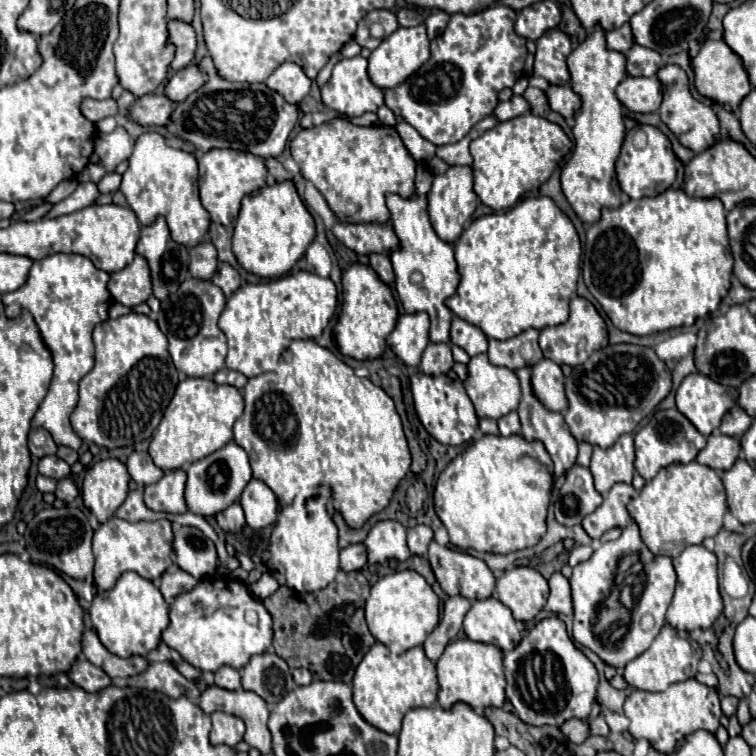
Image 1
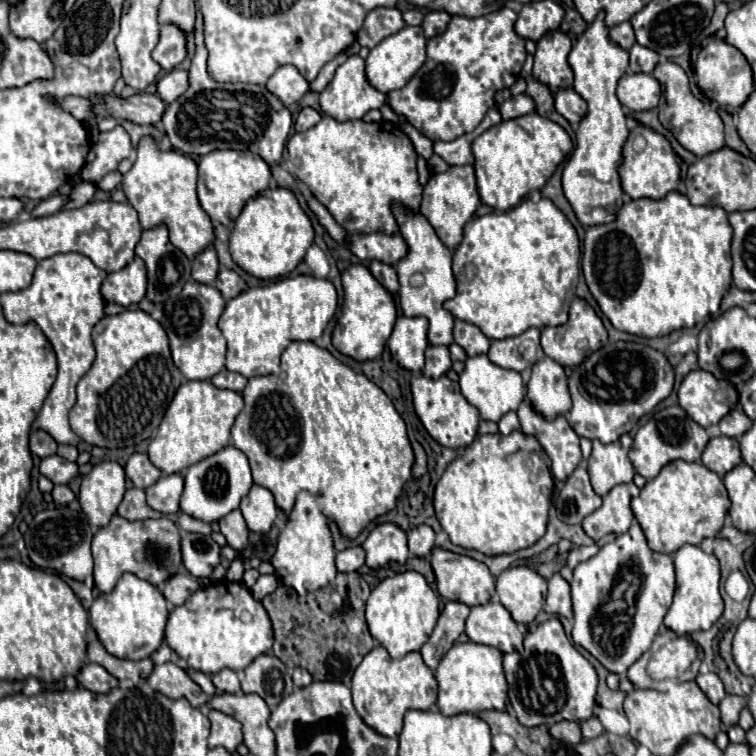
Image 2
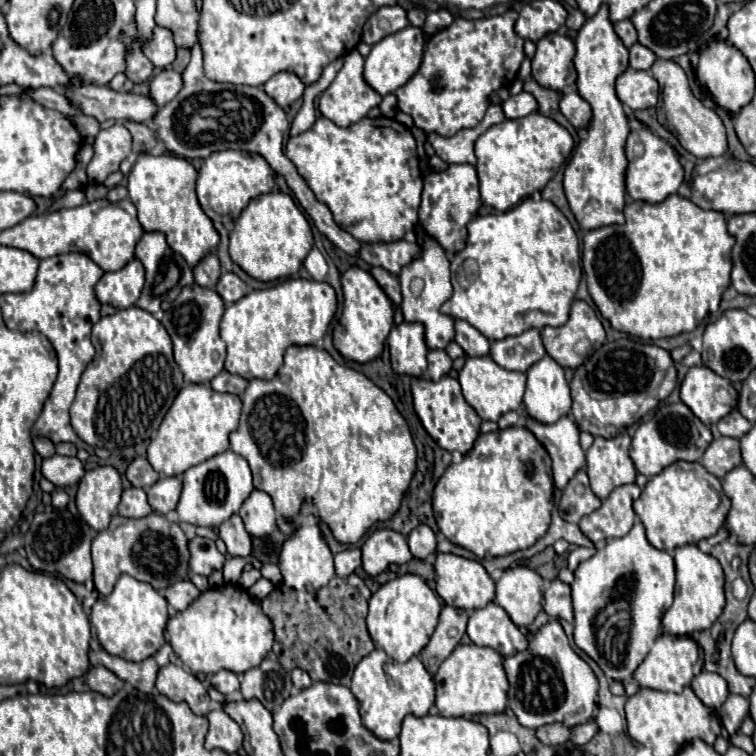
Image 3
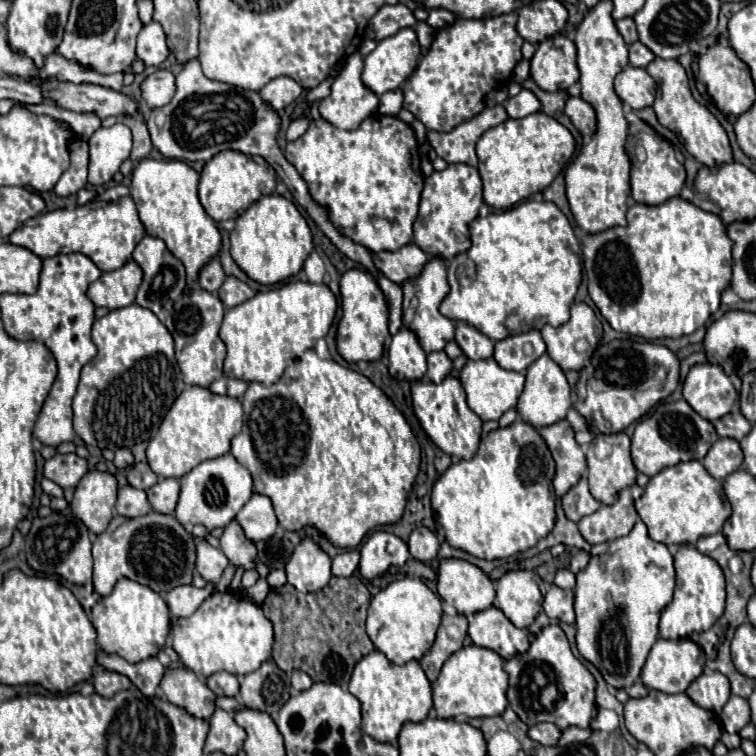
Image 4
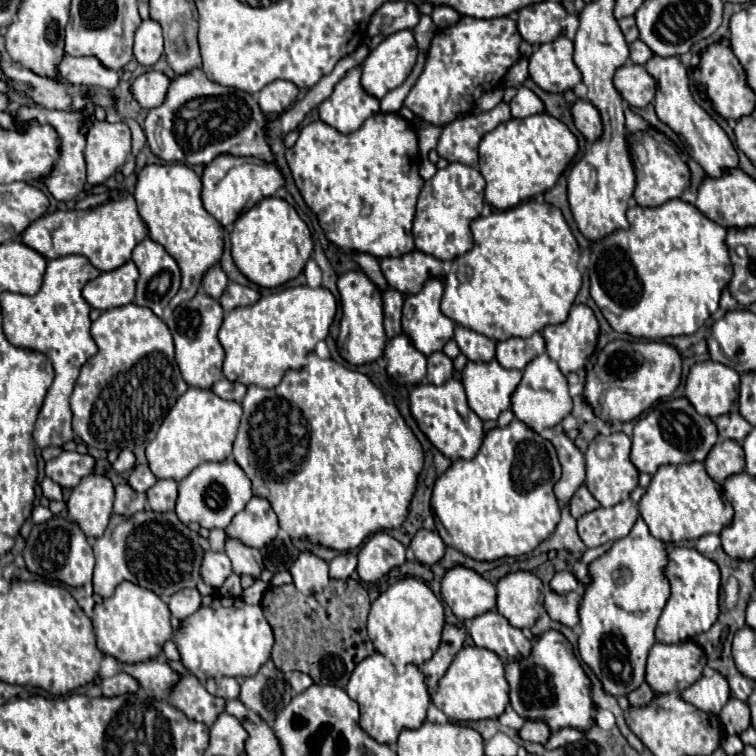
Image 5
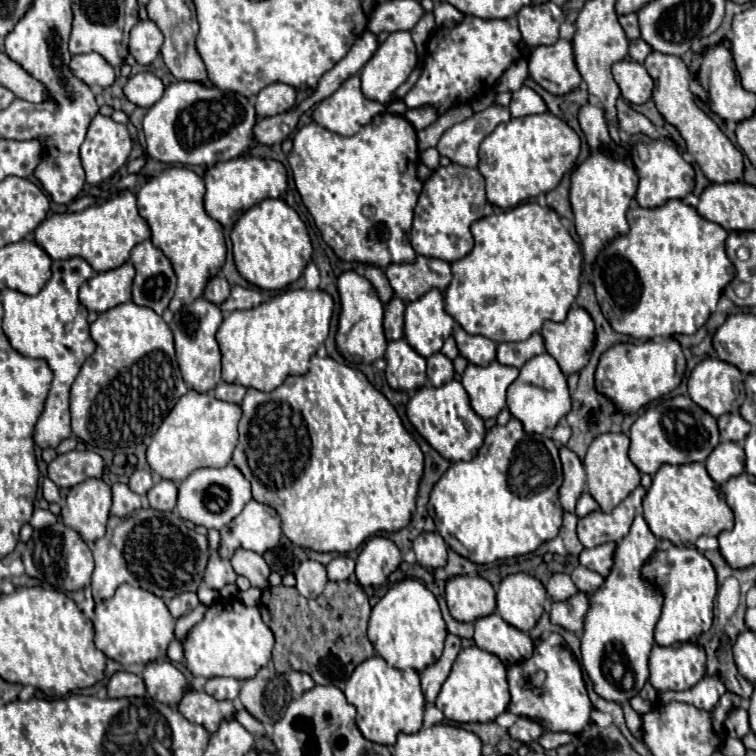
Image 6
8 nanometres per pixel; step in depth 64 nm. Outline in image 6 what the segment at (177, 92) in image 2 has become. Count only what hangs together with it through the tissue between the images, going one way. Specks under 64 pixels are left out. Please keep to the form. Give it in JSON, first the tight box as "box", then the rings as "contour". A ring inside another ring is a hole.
{"box":[124,72,164,108],"contour":[[[142,72],[136,76],[130,76],[124,94],[130,102],[134,102],[140,108],[152,108],[164,94],[164,84],[154,72]]]}

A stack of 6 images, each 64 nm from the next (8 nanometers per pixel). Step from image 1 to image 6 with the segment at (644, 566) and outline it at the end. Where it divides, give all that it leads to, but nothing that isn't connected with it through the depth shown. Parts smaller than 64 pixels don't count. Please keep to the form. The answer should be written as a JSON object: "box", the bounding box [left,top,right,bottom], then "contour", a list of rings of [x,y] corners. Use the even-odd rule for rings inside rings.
{"box":[582,514,664,704],"contour":[[[638,514],[634,518],[634,524],[628,532],[628,536],[624,536],[620,542],[616,542],[616,550],[614,550],[614,564],[610,568],[610,574],[604,578],[604,582],[594,590],[594,594],[590,594],[588,602],[590,608],[586,612],[584,618],[584,632],[582,632],[582,666],[588,672],[588,676],[594,682],[594,690],[606,698],[606,700],[614,700],[618,704],[628,702],[632,696],[636,696],[642,686],[648,680],[648,654],[654,646],[654,626],[660,618],[662,612],[662,602],[664,596],[658,590],[658,586],[654,584],[654,580],[644,578],[642,576],[642,568],[650,562],[650,558],[654,556],[654,552],[658,550],[658,540],[656,536],[650,532],[648,524],[644,522],[644,518]]]}

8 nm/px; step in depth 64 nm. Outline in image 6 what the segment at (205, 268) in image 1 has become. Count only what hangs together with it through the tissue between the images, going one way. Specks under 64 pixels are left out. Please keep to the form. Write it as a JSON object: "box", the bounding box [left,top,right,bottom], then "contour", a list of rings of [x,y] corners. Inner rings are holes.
{"box":[204,276,230,304],"contour":[[[212,276],[206,284],[206,290],[204,290],[204,296],[208,300],[212,300],[214,304],[222,304],[226,298],[228,298],[228,292],[230,292],[230,284],[224,276]]]}

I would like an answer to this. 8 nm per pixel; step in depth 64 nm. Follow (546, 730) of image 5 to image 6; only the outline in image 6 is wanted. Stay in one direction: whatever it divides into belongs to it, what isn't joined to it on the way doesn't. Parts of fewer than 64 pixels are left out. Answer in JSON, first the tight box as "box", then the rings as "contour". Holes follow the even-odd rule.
{"box":[508,718,544,744],"contour":[[[518,718],[518,722],[512,728],[508,728],[508,732],[510,732],[510,736],[514,740],[520,740],[520,742],[528,744],[528,742],[538,740],[544,734],[544,728],[538,722],[534,722],[534,720]]]}

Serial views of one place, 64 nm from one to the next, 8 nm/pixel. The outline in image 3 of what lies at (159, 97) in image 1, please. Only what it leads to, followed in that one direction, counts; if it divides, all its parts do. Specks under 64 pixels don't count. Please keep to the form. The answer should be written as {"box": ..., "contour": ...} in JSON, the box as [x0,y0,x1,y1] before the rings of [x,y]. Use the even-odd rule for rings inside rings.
{"box":[64,84,158,122],"contour":[[[92,84],[84,88],[68,88],[64,94],[82,110],[82,114],[94,116],[98,122],[108,118],[148,122],[158,112],[158,106],[150,96],[114,92],[112,88],[96,88]]]}

